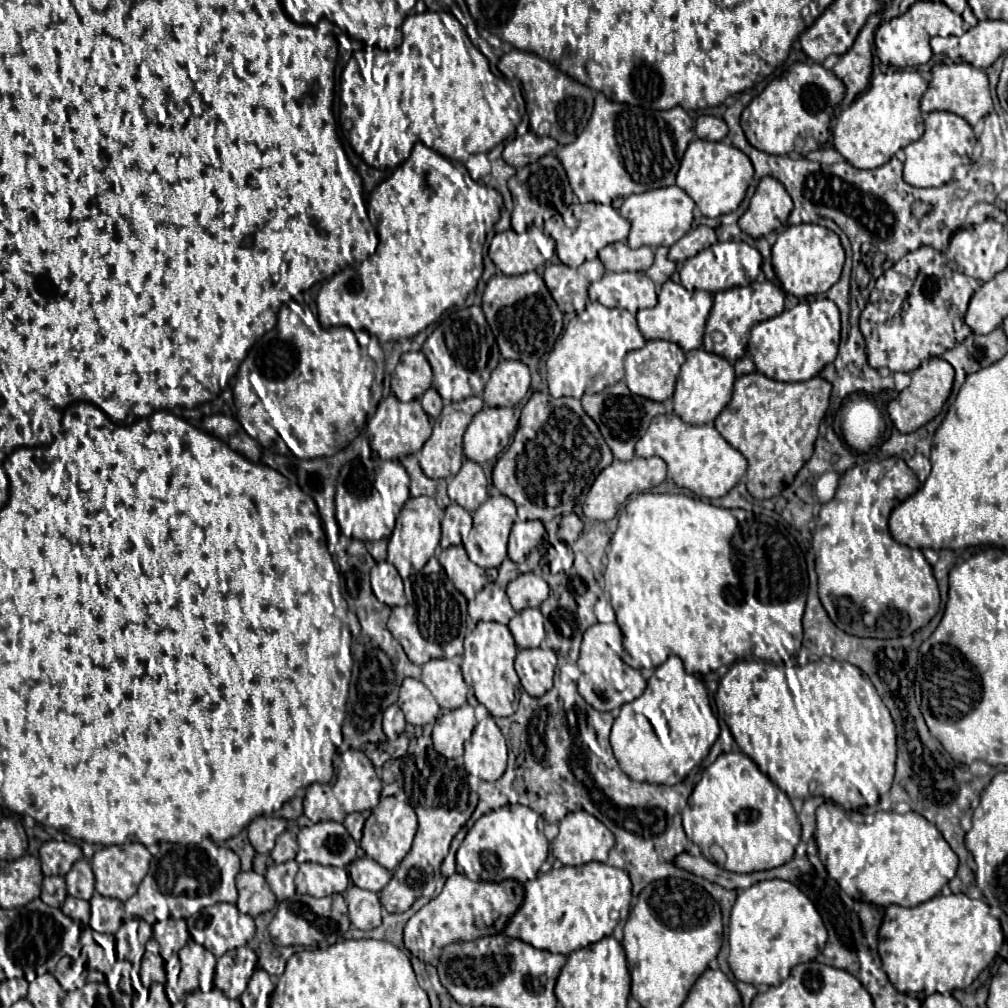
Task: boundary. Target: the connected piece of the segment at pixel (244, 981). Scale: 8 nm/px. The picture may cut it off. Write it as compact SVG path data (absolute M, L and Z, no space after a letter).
M248 945L224 953L216 962L214 986L226 997L239 1000L256 969L256 961L256 953Z

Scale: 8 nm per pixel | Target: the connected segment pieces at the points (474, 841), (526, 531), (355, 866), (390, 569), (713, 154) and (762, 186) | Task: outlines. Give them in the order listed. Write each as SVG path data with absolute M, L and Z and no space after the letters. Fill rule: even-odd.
M504 805L498 811L482 815L468 831L456 853L456 865L462 875L472 881L502 881L514 879L520 883L536 879L549 852L544 834L543 817L524 805Z
M516 521L512 525L508 541L508 557L516 563L524 563L528 553L542 541L544 525L542 521Z
M358 857L356 861L350 863L350 877L356 887L380 891L392 879L392 871L388 871L370 857Z
M380 561L372 567L372 591L378 597L378 601L386 603L388 607L404 605L404 587L402 579L396 571L396 567L388 561Z
M696 139L688 145L684 153L684 161L676 175L676 185L694 199L702 215L720 217L724 213L734 211L740 205L740 201L746 195L752 175L754 175L754 167L750 159L734 145L724 143L724 141L712 143L712 141Z
M762 177L748 211L738 219L738 225L750 237L764 237L770 231L784 227L792 211L792 199L784 185L774 177Z

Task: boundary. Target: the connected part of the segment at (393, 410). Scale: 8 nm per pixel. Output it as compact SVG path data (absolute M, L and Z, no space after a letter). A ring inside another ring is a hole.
M390 395L388 399L380 401L374 417L368 421L366 435L368 435L370 447L376 449L376 453L382 459L400 459L404 455L412 455L422 449L422 445L432 435L432 425L424 409L420 407L420 401L402 403L394 395Z

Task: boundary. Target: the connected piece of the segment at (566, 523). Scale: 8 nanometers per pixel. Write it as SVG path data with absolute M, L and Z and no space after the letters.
M570 513L570 515L562 517L562 521L560 521L558 539L572 545L578 539L578 535L582 533L582 529L584 529L584 525L582 525L580 517L576 513Z

